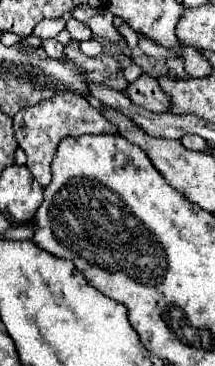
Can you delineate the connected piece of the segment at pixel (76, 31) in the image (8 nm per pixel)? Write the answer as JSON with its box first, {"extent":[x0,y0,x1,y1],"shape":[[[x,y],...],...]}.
{"extent":[65,20,93,42],"shape":[[[67,20],[67,24],[65,24],[65,28],[69,30],[69,34],[71,34],[71,38],[73,40],[77,40],[77,42],[81,42],[81,40],[89,40],[93,34],[91,34],[91,28],[85,24],[85,22],[79,22],[79,20]]]}

